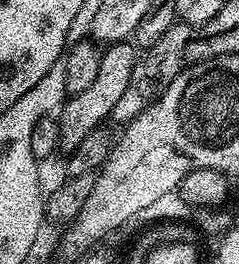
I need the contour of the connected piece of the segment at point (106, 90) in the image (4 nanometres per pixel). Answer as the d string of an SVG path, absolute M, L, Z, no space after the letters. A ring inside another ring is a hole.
M120 42L106 45L102 49L101 67L97 69L97 79L90 86L85 86L81 94L76 96L68 95L63 101L63 107L57 113L61 138L59 147L64 153L70 154L77 150L89 134L95 128L100 127L111 115L113 106L125 94L125 89L129 87L129 78L133 75L133 66L137 59L137 48L134 43Z

